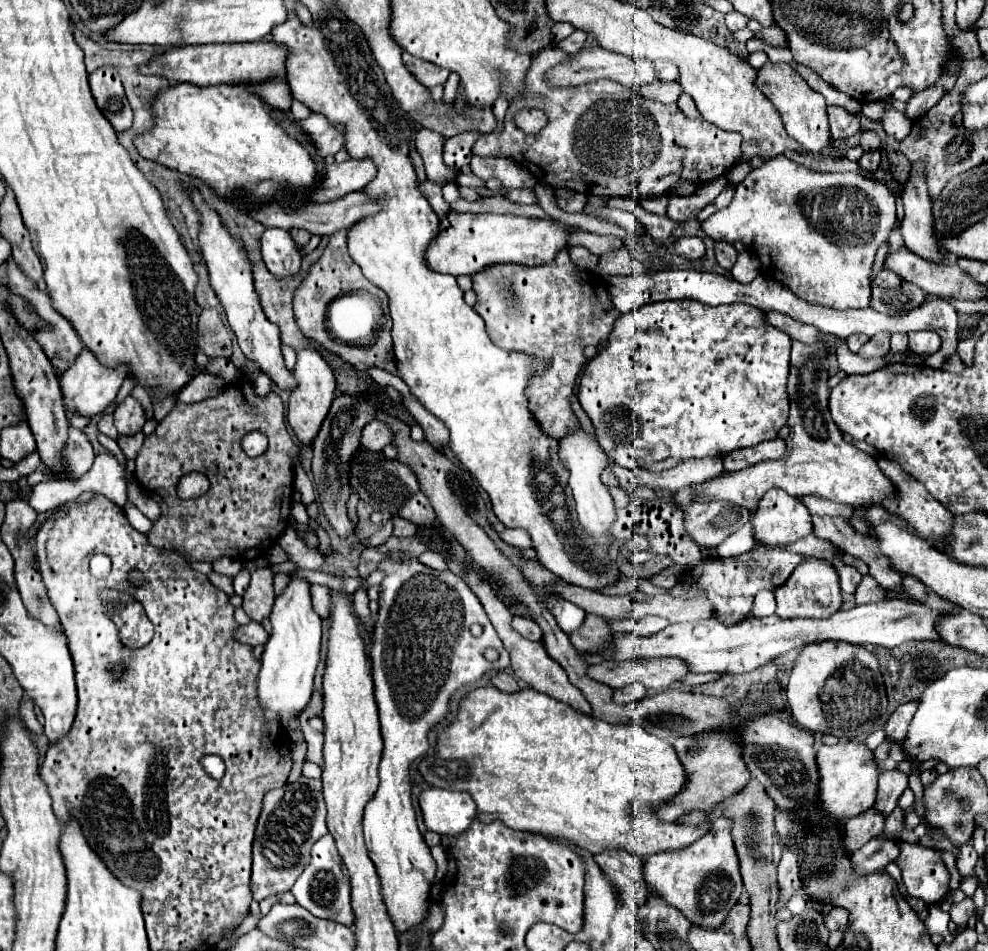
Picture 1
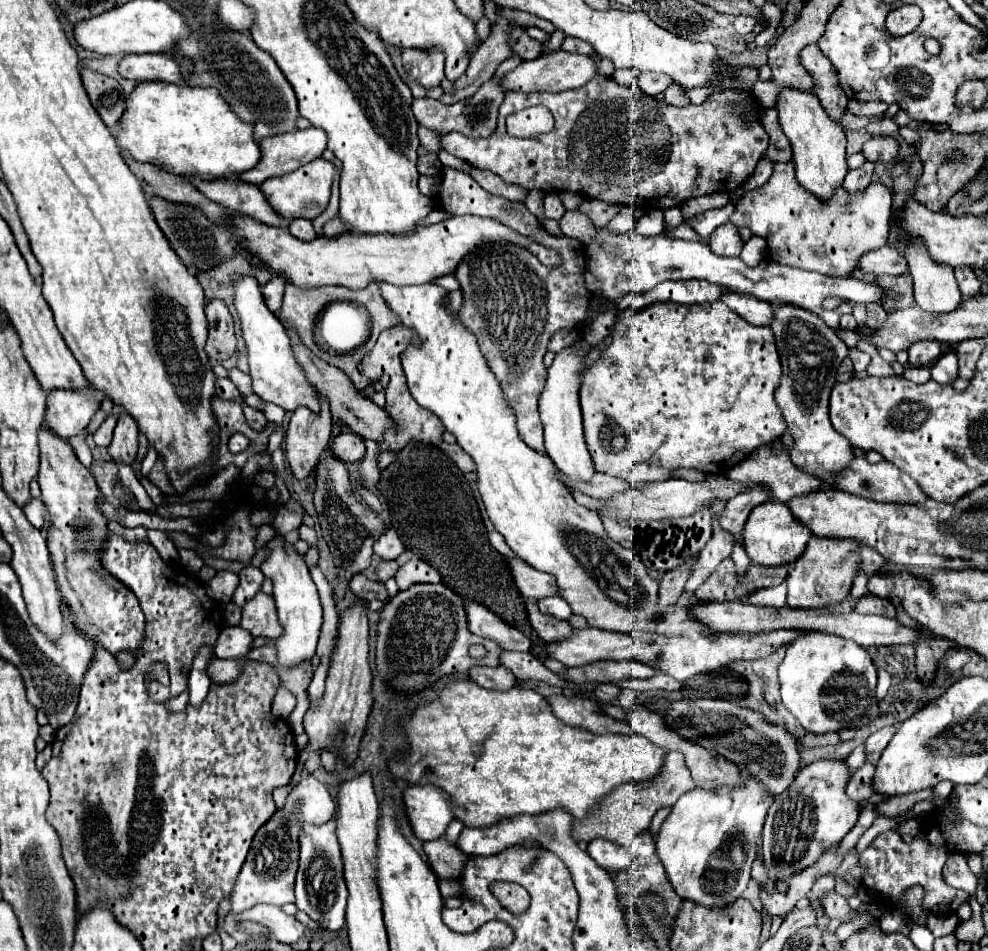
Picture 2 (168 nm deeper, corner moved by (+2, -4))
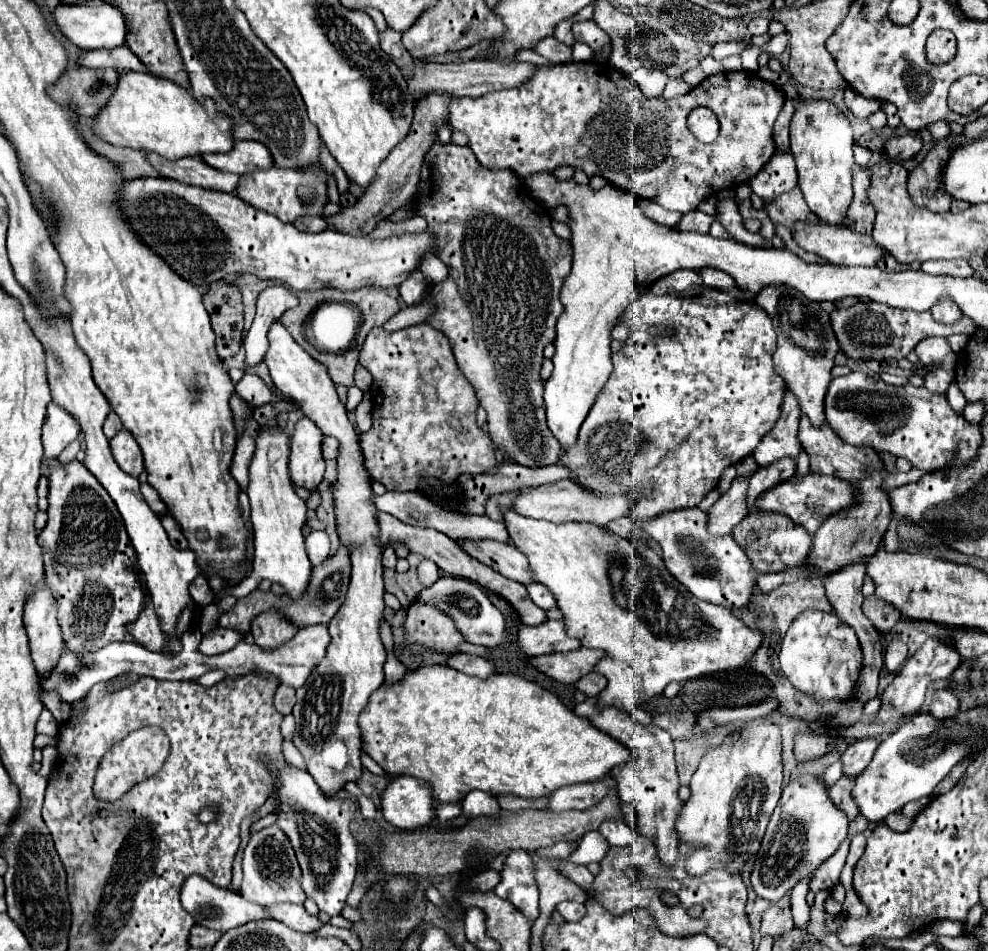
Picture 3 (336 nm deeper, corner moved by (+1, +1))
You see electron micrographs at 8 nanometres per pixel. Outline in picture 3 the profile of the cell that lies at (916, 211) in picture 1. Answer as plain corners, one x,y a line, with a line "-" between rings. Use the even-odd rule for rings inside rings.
938,301
938,305
934,305
934,309
930,309
930,313
934,315
936,321
940,323
956,323
962,317
962,311
958,309
958,305
954,305
954,301

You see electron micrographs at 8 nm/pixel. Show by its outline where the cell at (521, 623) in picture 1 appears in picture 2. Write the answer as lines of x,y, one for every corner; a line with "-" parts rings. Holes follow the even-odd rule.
465,602
467,612
467,624
469,630
481,638
493,640
503,650
517,650
517,652
529,652
531,642
529,638
515,630
513,626
505,624
501,618
497,618
491,610
477,602

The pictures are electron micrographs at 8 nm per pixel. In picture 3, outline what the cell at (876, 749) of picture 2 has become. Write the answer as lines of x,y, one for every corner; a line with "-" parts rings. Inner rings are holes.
862,737
858,741
854,741
846,753
842,755
842,763
844,763
844,775
848,777
858,777
868,763
872,761
872,755
878,747
878,739
876,737

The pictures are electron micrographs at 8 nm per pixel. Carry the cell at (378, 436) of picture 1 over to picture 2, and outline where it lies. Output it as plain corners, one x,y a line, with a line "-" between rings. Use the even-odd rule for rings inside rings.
337,434
331,444
331,452
345,464
357,462
365,454
365,440
357,434

